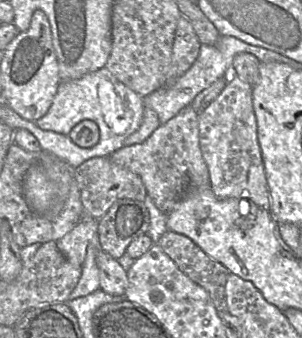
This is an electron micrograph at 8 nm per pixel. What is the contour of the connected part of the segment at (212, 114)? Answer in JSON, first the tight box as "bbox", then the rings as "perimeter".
{"bbox":[199,75,270,210],"perimeter":[[[229,75],[223,91],[199,112],[199,143],[208,167],[209,187],[220,199],[247,199],[270,210],[270,194],[257,136],[252,85]]]}

